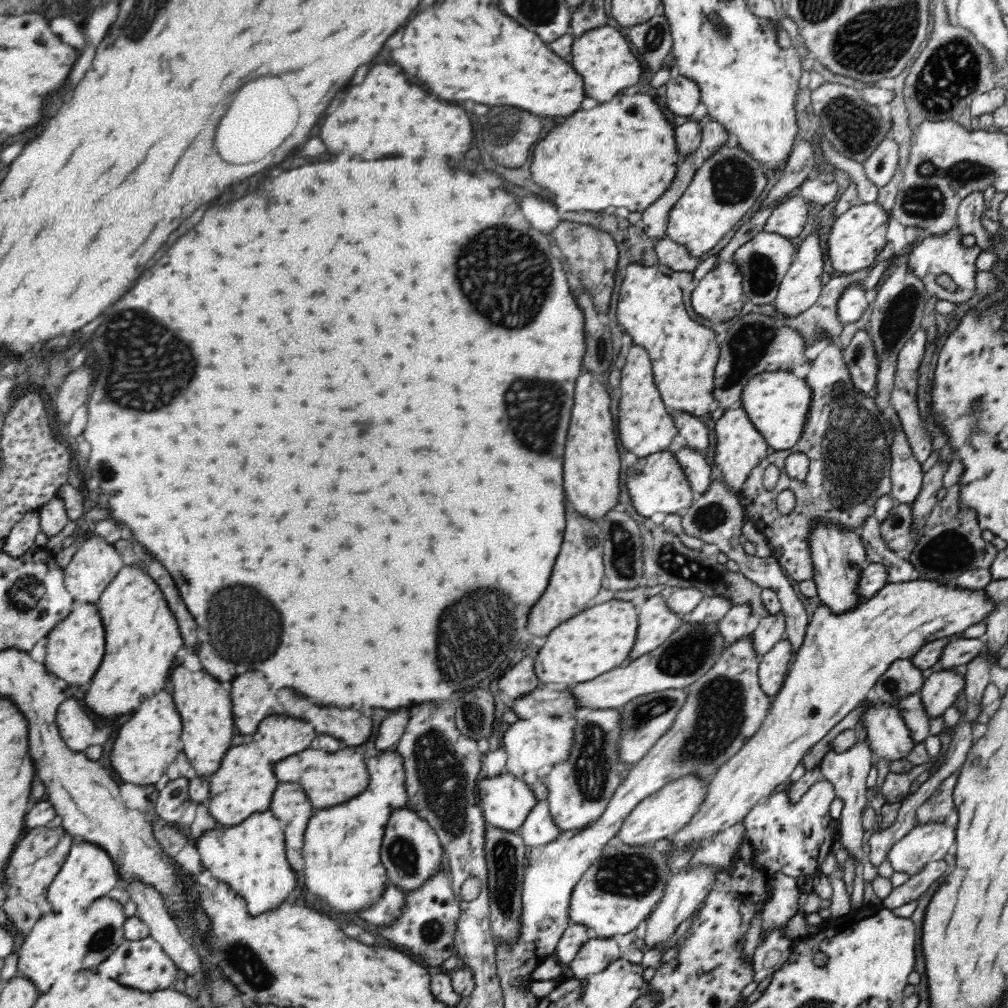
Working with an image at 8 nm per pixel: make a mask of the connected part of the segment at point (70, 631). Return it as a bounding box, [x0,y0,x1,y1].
[44,604,106,686]

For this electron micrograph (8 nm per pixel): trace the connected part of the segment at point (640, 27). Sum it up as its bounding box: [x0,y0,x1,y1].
[628,15,673,74]

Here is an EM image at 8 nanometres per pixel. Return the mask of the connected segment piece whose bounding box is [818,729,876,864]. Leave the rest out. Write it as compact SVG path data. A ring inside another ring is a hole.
M857 729L856 744L842 754L836 754L834 751L829 751L821 760L818 767L821 771L821 778L828 780L835 789L836 797L843 801L843 809L838 820L837 830L839 831L837 839L840 840L842 846L847 849L849 855L852 855L857 860L857 864L862 861L867 862L866 856L862 848L862 836L865 830L862 828L862 815L866 809L867 802L867 787L866 780L868 771L872 766L875 757L869 737L865 730Z

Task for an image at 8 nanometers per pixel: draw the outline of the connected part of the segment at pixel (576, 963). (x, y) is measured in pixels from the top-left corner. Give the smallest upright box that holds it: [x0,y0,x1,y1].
[571,937,620,983]

